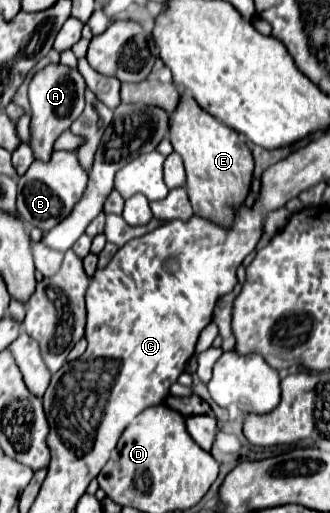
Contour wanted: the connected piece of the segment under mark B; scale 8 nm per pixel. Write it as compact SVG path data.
M54 150L48 162L34 160L30 168L18 178L18 202L16 202L18 214L30 226L50 230L52 226L56 226L56 222L60 222L60 218L66 218L70 214L72 206L82 198L86 184L88 176L78 164L76 152Z

